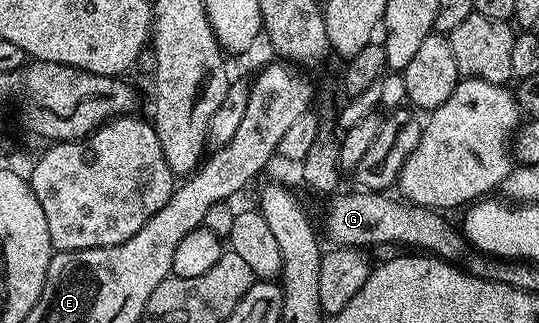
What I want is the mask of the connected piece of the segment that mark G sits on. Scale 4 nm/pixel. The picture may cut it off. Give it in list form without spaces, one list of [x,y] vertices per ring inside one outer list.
[[[355,189],[352,195],[336,194],[323,215],[323,227],[340,247],[368,249],[374,243],[400,243],[403,249],[418,249],[423,253],[448,261],[463,261],[469,244],[458,226],[451,227],[438,210],[417,207],[414,203],[390,199],[390,194]]]

